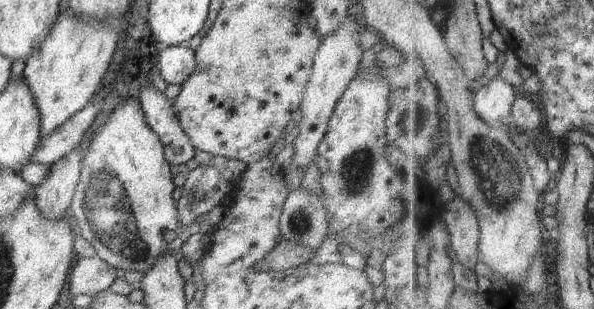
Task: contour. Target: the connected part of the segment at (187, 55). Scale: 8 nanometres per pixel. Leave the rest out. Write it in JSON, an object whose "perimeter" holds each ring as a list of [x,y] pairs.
{"perimeter":[[[186,44],[164,47],[157,64],[163,80],[179,87],[189,78],[195,66],[195,52]]]}

